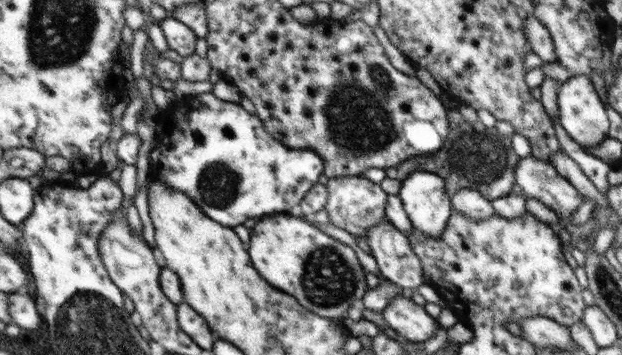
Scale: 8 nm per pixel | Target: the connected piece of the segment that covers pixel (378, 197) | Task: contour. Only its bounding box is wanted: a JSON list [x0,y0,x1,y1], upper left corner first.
[324,176,388,238]

